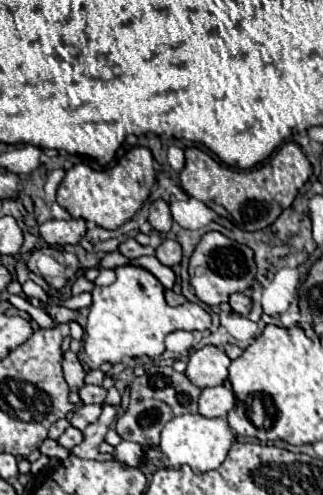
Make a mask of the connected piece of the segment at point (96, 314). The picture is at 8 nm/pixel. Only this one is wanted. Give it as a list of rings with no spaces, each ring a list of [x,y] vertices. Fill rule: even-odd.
[[[118,266],[116,280],[110,286],[96,286],[92,290],[92,306],[84,332],[84,362],[90,370],[100,368],[102,362],[118,364],[124,356],[156,358],[164,352],[164,336],[174,330],[206,330],[210,328],[210,314],[198,304],[168,306],[162,284],[144,268]]]

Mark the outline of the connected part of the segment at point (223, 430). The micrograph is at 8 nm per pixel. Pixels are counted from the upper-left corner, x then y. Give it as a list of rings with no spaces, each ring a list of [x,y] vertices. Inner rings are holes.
[[[184,414],[180,418],[172,418],[160,434],[158,450],[162,452],[162,462],[166,468],[180,468],[190,466],[194,474],[206,474],[216,470],[228,456],[232,442],[236,440],[234,430],[224,418],[204,418],[200,414]]]

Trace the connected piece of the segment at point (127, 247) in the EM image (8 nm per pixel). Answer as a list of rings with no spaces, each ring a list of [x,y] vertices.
[[[128,238],[126,242],[122,242],[120,246],[118,246],[118,252],[122,254],[122,256],[126,256],[126,258],[138,258],[138,256],[142,256],[142,254],[154,254],[154,248],[152,246],[140,246],[134,238]]]

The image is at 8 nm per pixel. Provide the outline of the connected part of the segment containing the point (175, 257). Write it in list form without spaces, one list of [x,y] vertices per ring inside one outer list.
[[[162,240],[162,244],[156,248],[156,254],[154,254],[162,264],[166,266],[176,266],[182,258],[182,250],[180,250],[180,244],[176,240]]]

